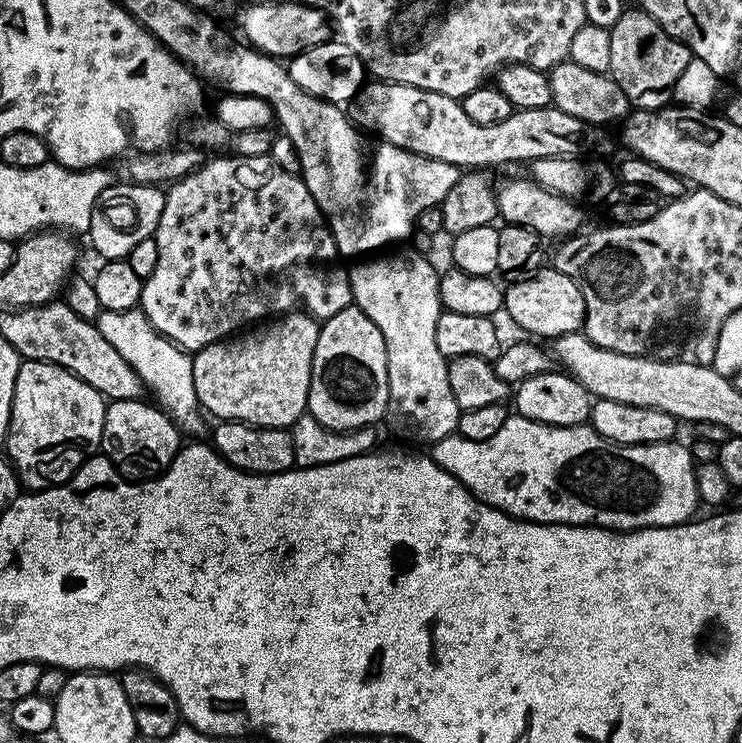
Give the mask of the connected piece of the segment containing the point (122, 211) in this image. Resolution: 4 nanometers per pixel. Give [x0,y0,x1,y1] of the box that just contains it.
[86,182,166,261]

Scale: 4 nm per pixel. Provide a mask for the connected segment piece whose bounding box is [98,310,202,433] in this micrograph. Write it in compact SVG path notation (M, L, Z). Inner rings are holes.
M139 310L101 311L98 327L102 338L106 338L106 342L110 342L110 346L114 346L114 350L118 350L118 354L122 354L122 358L135 370L145 389L156 395L155 403L167 412L185 433L198 431L202 409L194 394L192 356L171 340L167 340L161 332L154 331L144 313Z

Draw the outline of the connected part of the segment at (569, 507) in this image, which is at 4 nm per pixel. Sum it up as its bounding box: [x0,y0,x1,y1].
[430,414,700,532]

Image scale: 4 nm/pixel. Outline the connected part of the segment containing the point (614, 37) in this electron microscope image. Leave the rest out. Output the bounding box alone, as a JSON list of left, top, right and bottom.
[608,10,694,110]

